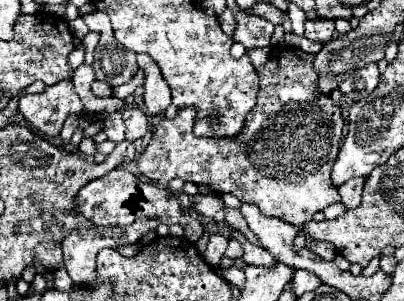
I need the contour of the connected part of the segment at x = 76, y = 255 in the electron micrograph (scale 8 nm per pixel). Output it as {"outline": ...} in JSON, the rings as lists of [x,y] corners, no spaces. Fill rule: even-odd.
{"outline":[[[76,231],[64,237],[64,267],[76,285],[92,285],[96,281],[96,253],[103,248],[114,247],[117,239],[96,238],[94,233]]]}

